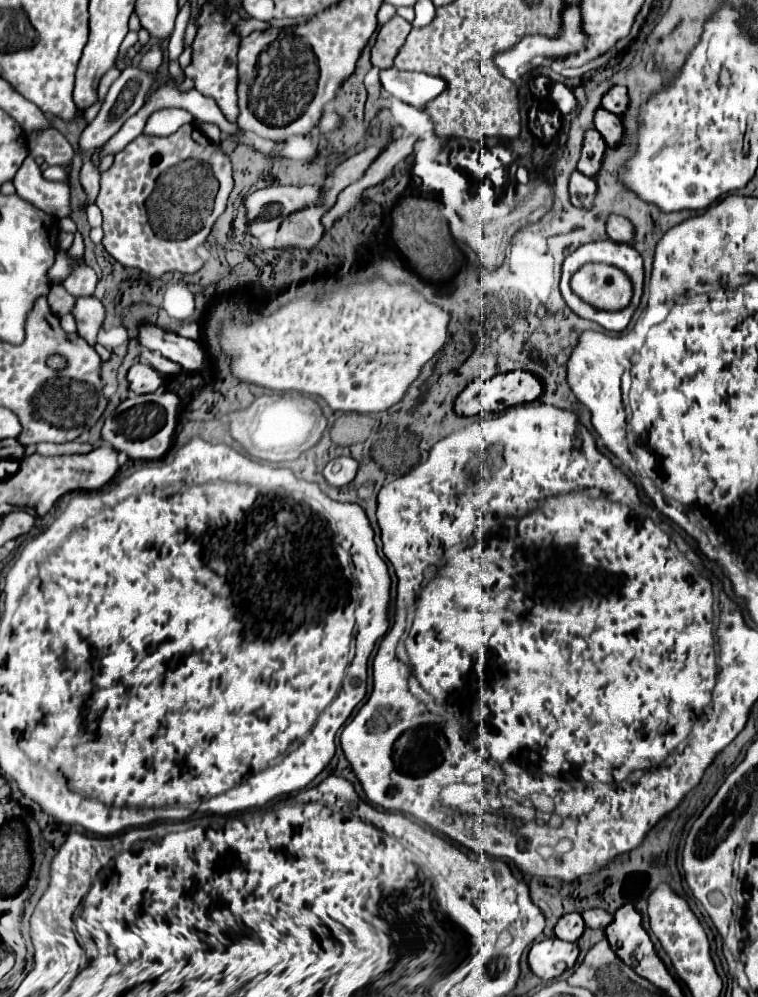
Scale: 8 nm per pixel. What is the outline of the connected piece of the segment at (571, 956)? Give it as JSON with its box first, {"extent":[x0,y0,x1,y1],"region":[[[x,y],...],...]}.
{"extent":[529,937,579,981],"region":[[[557,937],[545,939],[541,943],[535,943],[529,951],[529,967],[541,981],[551,981],[559,973],[555,971],[555,963],[563,961],[567,967],[573,967],[579,955],[577,943],[567,943]]]}

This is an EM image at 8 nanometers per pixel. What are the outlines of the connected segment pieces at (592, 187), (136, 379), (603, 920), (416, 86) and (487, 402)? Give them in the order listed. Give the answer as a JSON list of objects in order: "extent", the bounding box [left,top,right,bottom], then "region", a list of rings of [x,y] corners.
[{"extent":[569,171,597,207],"region":[[[579,171],[571,173],[571,177],[569,177],[569,199],[573,205],[589,207],[593,203],[595,191],[597,191],[597,185],[591,177],[585,177]]]},{"extent":[127,363,163,395],"region":[[[137,363],[127,371],[127,381],[129,381],[129,389],[137,395],[143,393],[153,393],[163,385],[163,377],[151,369],[145,363]]]},{"extent":[581,909,613,929],"region":[[[589,909],[589,911],[583,911],[581,913],[585,925],[589,929],[605,929],[611,921],[613,921],[613,915],[603,911],[603,909]]]},{"extent":[381,67,447,107],"region":[[[395,67],[381,71],[381,85],[389,95],[415,107],[427,105],[447,89],[447,83],[441,77],[427,73],[407,73]]]},{"extent":[473,371,541,413],"region":[[[509,371],[483,381],[481,393],[473,399],[475,413],[499,413],[507,407],[531,403],[541,395],[541,381],[527,371]]]}]

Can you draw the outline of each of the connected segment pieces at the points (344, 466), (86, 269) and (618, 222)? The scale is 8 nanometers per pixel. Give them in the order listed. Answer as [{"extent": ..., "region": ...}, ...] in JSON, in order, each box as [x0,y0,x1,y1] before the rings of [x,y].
[{"extent":[323,457,357,487],"region":[[[351,457],[331,459],[323,469],[323,477],[333,487],[343,487],[343,485],[351,483],[355,473],[357,473],[357,461],[351,459]]]},{"extent":[63,265,99,297],"region":[[[81,265],[81,267],[77,267],[77,269],[65,279],[63,287],[65,287],[71,295],[75,295],[75,297],[93,295],[97,281],[99,281],[97,273],[95,273],[89,265]]]},{"extent":[605,215,633,243],"region":[[[609,215],[605,225],[607,225],[607,235],[617,243],[629,243],[633,239],[633,225],[625,217]]]}]

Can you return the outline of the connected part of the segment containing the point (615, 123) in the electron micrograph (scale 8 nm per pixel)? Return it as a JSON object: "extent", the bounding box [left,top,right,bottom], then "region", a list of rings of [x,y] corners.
{"extent":[593,107,623,147],"region":[[[599,107],[599,109],[595,111],[593,125],[595,125],[595,129],[603,135],[603,139],[607,141],[609,147],[615,147],[615,145],[621,141],[621,137],[623,137],[623,125],[621,125],[619,117],[613,115],[613,113],[609,113],[609,111],[603,109],[603,107]]]}

